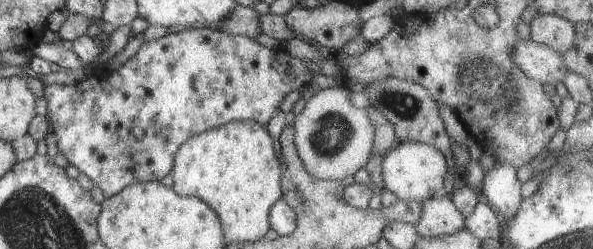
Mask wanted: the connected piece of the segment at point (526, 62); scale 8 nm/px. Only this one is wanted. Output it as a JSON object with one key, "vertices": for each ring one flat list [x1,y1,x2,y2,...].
{"vertices":[[519,38,511,47,511,59,523,74,538,83,555,84,564,77,566,69,561,57,547,45]]}

